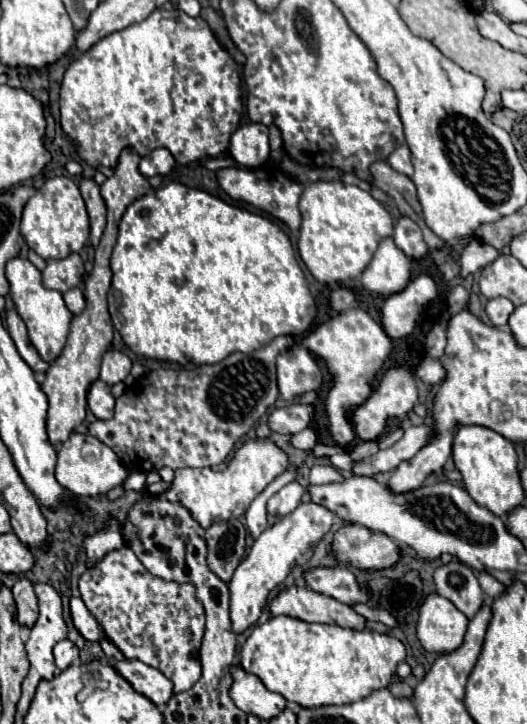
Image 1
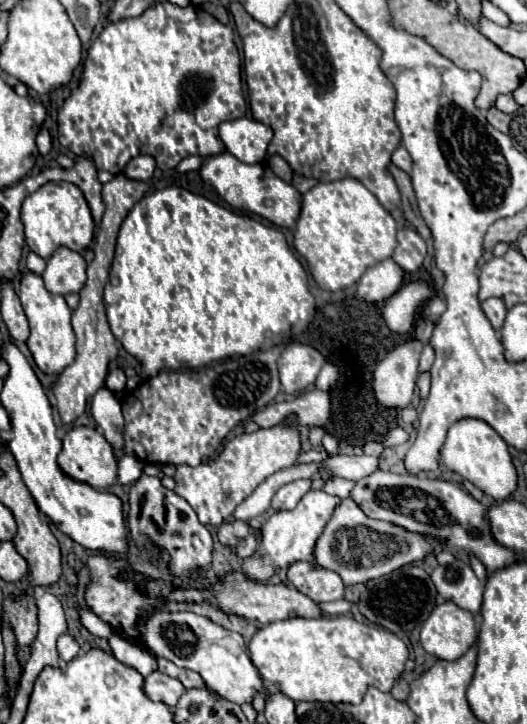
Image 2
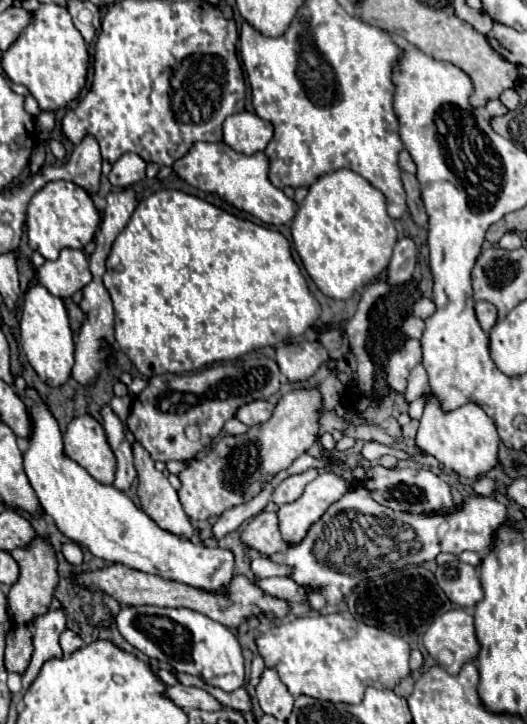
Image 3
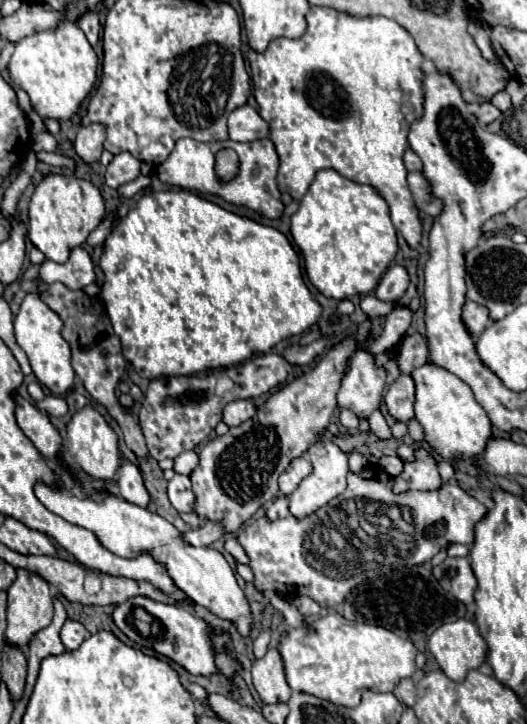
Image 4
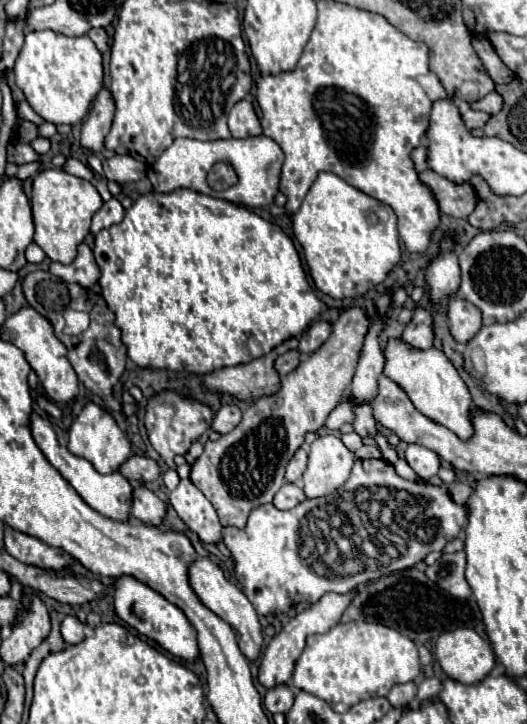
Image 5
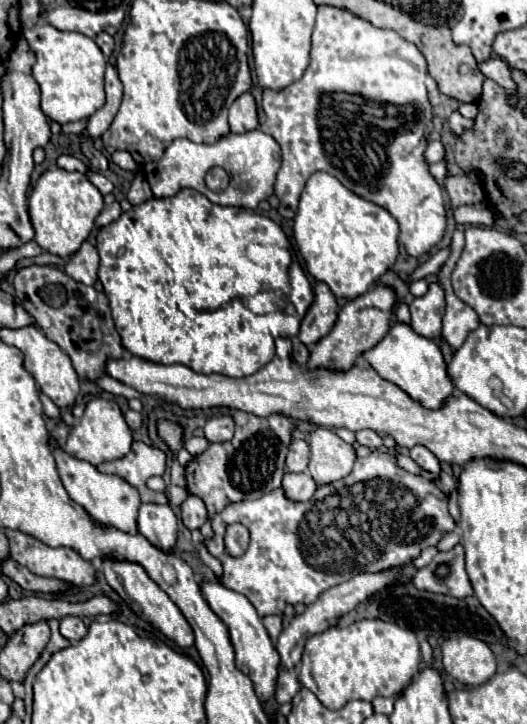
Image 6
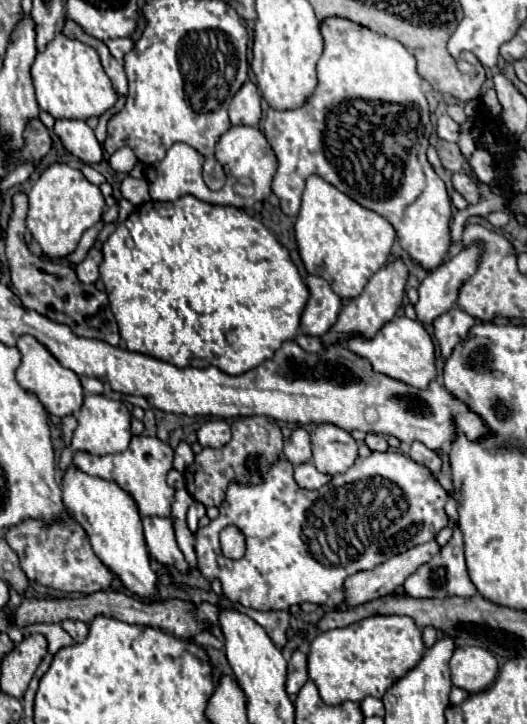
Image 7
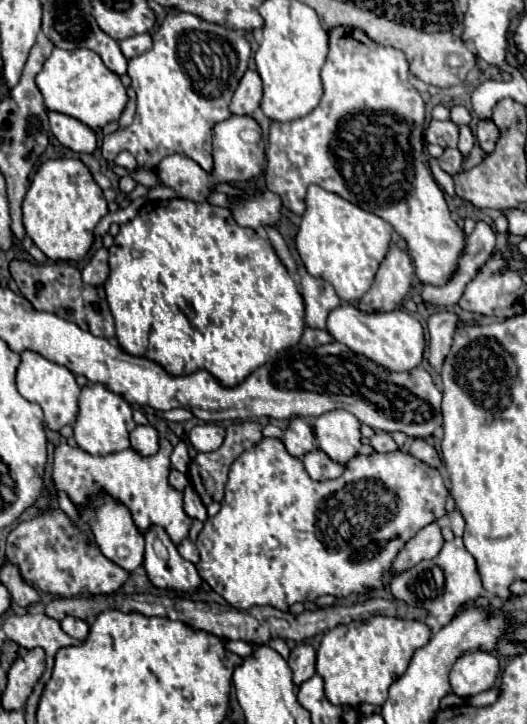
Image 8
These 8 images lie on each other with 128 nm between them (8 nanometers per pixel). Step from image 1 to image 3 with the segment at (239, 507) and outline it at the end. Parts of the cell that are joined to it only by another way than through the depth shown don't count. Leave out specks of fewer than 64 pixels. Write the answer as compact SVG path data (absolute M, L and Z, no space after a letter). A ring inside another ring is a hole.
M294 390L280 398L270 420L252 426L246 434L224 436L218 444L200 458L188 462L178 474L182 486L178 490L184 512L196 520L208 520L220 516L224 510L250 500L260 486L266 484L268 476L288 468L300 454L304 454L318 436L320 418L320 392Z

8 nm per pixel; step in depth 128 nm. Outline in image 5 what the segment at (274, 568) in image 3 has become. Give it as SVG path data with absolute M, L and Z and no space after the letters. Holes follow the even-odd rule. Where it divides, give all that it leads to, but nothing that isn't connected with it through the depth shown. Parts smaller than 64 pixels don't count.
M190 478L180 480L178 488L170 492L170 504L204 544L216 546L222 542L222 524L218 522L218 514Z

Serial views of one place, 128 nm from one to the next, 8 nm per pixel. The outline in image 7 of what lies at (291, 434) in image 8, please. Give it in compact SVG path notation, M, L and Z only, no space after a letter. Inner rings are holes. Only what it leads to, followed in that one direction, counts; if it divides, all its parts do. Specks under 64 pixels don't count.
M296 428L288 440L284 440L284 456L294 464L304 464L312 460L310 436L304 428Z

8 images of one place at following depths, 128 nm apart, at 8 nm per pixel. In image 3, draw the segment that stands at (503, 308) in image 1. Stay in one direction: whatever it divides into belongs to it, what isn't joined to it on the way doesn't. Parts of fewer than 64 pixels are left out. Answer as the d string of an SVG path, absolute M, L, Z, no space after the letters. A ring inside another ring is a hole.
M476 302L476 316L484 332L490 332L492 326L498 322L498 310L490 302Z

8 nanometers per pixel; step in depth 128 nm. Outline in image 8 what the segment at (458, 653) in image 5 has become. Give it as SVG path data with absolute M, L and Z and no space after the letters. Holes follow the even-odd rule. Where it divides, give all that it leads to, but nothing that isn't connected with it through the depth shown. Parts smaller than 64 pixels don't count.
M470 652L456 660L450 670L452 692L468 698L478 692L490 690L496 684L500 666L494 654L490 652Z

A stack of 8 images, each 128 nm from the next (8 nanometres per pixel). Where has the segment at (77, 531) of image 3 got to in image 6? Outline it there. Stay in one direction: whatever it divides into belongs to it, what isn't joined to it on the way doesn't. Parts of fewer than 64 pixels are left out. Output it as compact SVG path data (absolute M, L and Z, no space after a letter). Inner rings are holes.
M220 580L214 582L204 582L200 586L202 596L206 598L206 602L210 604L212 612L228 626L230 632L230 640L234 646L234 654L236 654L236 666L250 676L250 680L254 682L254 690L258 694L258 698L264 700L272 700L274 698L274 684L276 684L276 676L278 676L278 664L280 664L280 656L274 650L266 628L262 626L262 620L258 618L254 606L250 604L250 600L230 588L226 588Z

